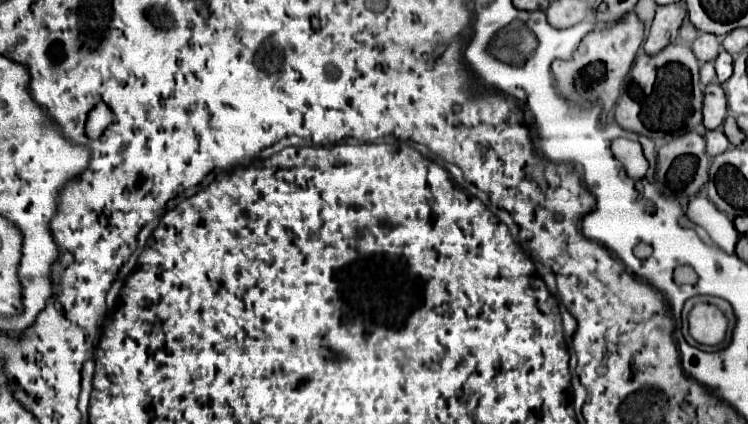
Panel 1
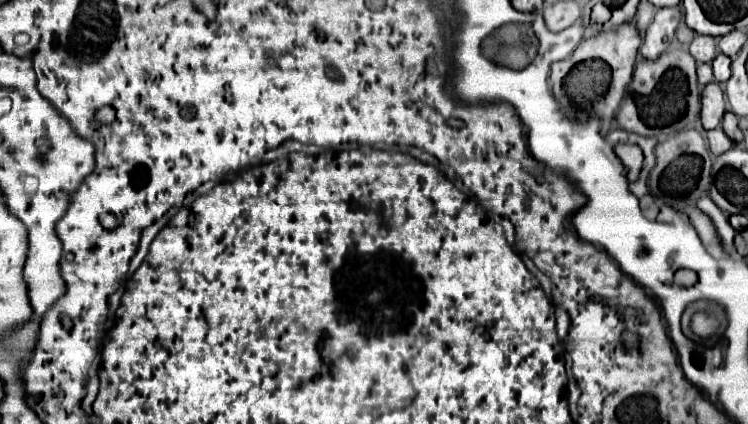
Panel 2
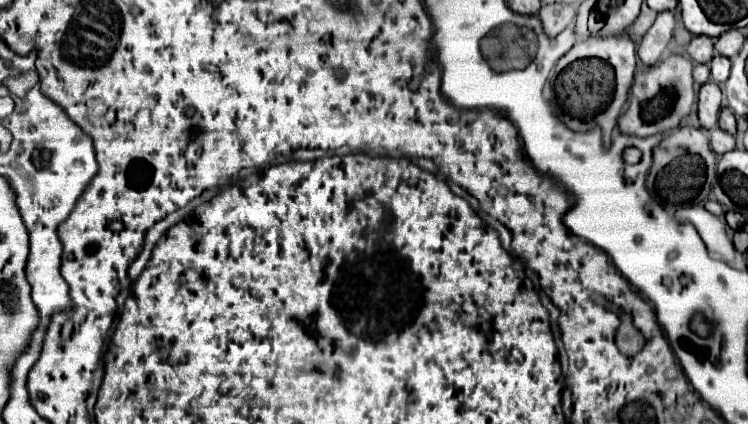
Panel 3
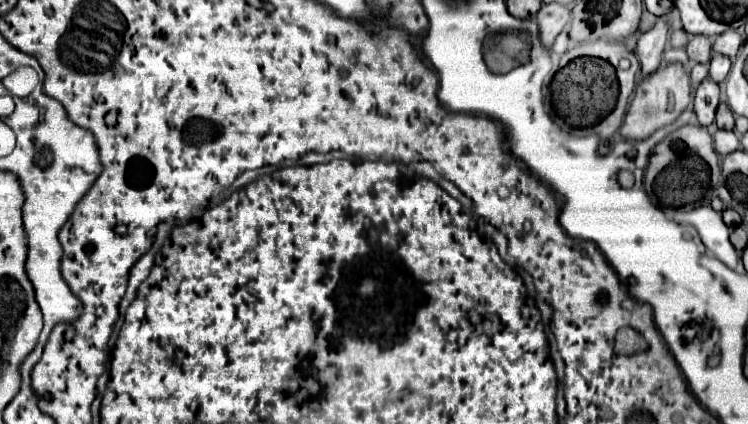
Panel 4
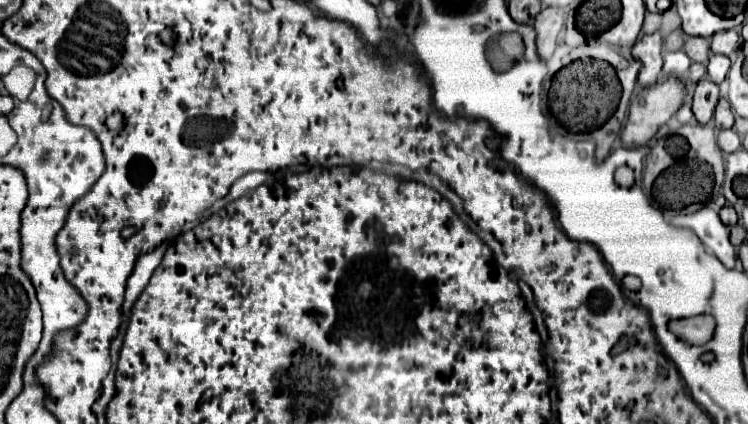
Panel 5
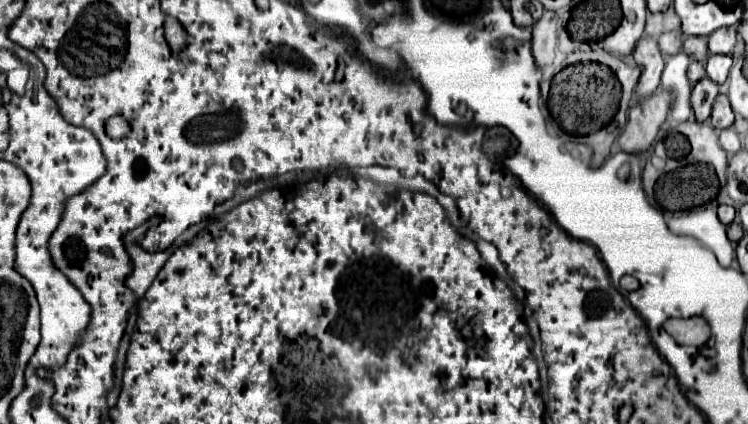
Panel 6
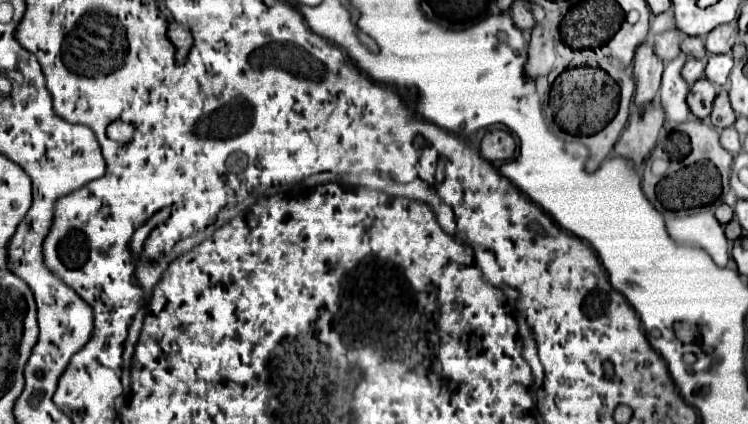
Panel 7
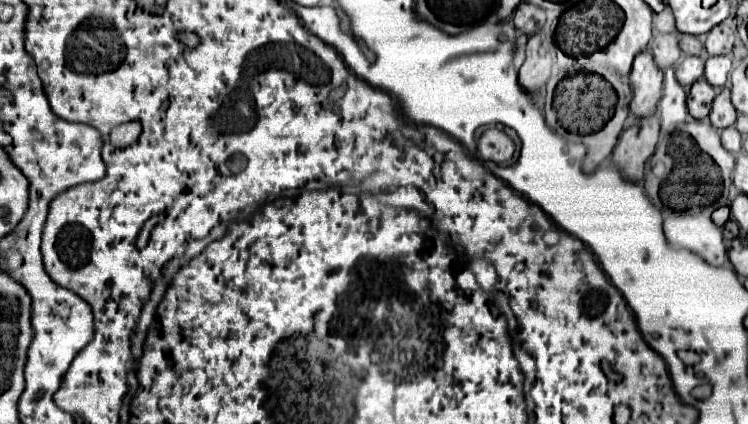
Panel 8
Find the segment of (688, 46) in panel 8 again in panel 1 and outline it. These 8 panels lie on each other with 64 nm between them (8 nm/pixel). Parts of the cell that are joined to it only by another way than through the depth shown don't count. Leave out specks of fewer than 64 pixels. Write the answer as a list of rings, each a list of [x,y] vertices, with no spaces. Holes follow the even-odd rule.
[[[700,34],[694,44],[692,44],[694,54],[698,56],[698,60],[704,64],[708,60],[714,60],[720,54],[720,38],[712,36],[712,34]]]

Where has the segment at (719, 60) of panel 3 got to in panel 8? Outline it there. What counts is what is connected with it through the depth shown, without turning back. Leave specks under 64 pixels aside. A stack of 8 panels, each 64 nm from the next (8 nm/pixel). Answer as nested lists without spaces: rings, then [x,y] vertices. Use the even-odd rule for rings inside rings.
[[[712,56],[706,60],[706,80],[714,88],[722,88],[728,80],[732,60],[728,56]]]

